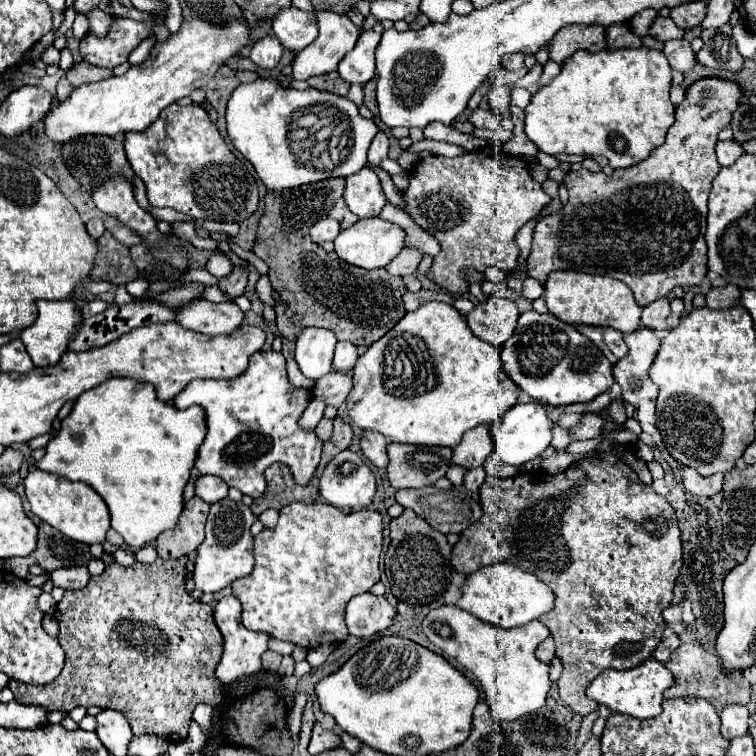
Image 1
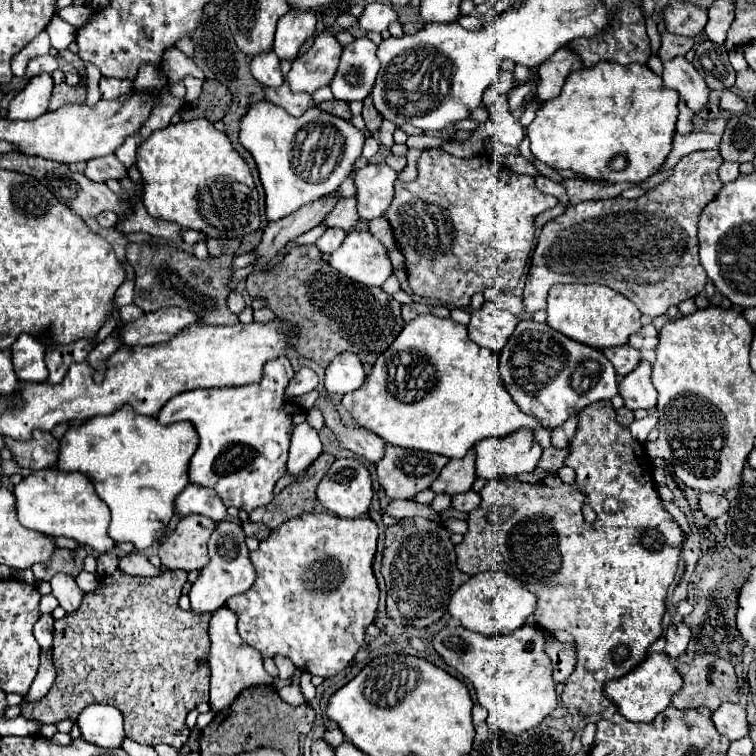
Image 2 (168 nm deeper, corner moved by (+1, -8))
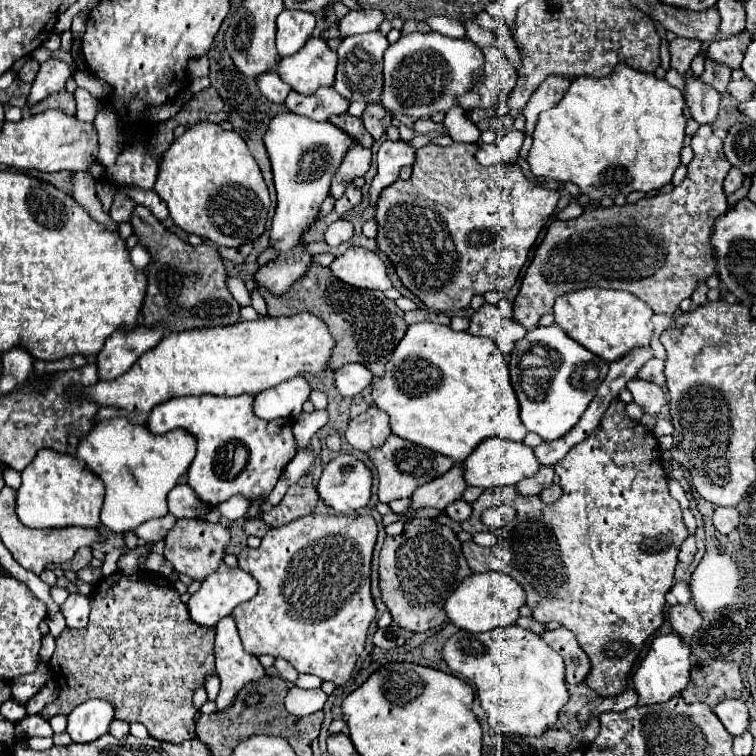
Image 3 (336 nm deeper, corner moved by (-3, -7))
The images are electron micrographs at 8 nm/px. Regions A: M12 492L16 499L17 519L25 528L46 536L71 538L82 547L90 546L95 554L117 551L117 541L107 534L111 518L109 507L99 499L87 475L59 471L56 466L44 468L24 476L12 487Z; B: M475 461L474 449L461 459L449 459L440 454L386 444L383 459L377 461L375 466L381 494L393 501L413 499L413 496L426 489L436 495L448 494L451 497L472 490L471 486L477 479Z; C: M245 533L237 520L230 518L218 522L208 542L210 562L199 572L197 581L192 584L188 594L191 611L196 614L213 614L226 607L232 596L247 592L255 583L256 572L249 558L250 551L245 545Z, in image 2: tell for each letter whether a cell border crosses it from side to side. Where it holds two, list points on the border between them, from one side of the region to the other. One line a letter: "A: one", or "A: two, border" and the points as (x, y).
A: one
B: two, border (449, 459), (430, 484), (430, 488)
C: one

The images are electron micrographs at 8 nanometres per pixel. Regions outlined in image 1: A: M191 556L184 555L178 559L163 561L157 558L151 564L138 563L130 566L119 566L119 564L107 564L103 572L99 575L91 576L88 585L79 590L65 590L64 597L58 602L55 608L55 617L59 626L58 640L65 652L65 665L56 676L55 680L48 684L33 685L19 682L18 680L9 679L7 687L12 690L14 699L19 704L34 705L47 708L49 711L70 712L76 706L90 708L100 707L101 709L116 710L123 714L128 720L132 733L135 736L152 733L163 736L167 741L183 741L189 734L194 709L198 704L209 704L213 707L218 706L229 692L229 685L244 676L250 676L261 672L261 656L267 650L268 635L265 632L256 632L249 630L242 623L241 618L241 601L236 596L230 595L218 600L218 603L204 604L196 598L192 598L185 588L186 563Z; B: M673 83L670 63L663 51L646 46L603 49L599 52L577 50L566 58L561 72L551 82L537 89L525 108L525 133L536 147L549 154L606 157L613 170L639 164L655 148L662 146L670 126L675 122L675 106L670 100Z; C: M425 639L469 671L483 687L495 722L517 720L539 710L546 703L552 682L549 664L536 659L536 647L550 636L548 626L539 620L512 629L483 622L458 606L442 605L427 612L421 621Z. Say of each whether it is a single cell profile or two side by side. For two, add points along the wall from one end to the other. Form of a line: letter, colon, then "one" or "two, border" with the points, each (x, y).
A: two, border (213, 604), (213, 619), (223, 643), (214, 673), (221, 683), (228, 685)
B: one
C: one

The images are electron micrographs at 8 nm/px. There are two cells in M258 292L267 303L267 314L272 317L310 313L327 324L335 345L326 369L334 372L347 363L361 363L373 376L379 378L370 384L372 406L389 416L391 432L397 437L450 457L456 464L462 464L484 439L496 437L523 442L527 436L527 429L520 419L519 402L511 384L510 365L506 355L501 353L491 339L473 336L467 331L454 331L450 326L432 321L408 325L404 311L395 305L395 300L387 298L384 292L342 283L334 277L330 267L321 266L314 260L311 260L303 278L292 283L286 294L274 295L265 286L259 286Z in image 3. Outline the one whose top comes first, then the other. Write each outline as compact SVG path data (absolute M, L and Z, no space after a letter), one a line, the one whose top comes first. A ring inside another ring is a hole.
M311 260L303 278L292 283L286 294L274 295L265 286L259 286L258 292L267 303L267 314L272 317L310 313L327 324L335 345L326 369L332 369L333 372L347 363L361 363L373 376L383 377L386 363L409 328L404 319L404 311L395 305L395 300L387 298L384 292L342 283L334 277L330 267L321 266L314 260Z
M432 321L409 325L386 363L385 374L370 386L372 406L389 416L392 434L450 457L456 464L462 464L484 439L496 437L523 442L528 434L520 419L520 406L511 384L506 355L491 339L473 336L467 331L454 331L450 326Z

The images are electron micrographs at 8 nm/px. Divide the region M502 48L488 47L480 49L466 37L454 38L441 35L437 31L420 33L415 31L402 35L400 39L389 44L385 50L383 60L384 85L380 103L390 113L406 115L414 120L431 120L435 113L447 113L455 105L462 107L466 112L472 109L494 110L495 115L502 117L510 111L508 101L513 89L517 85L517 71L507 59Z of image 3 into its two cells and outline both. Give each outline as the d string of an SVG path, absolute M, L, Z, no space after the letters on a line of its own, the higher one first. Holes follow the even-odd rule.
M415 31L402 35L400 39L389 44L385 50L383 60L384 85L381 92L380 103L390 113L406 115L414 120L431 120L435 113L447 113L449 109L459 106L458 98L470 93L482 83L484 76L485 54L480 47L466 37L454 38L441 35L437 31L420 33Z
M488 47L482 51L485 54L482 83L458 98L459 106L467 113L472 109L494 110L496 116L502 117L510 111L508 101L517 85L517 71L502 48Z

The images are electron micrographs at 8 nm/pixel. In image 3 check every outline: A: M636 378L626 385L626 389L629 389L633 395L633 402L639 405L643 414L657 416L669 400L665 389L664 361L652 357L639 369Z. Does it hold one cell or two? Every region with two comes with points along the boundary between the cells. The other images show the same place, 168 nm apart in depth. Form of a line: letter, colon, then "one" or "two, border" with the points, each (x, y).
A: two, border (637, 379), (654, 382), (664, 389)

